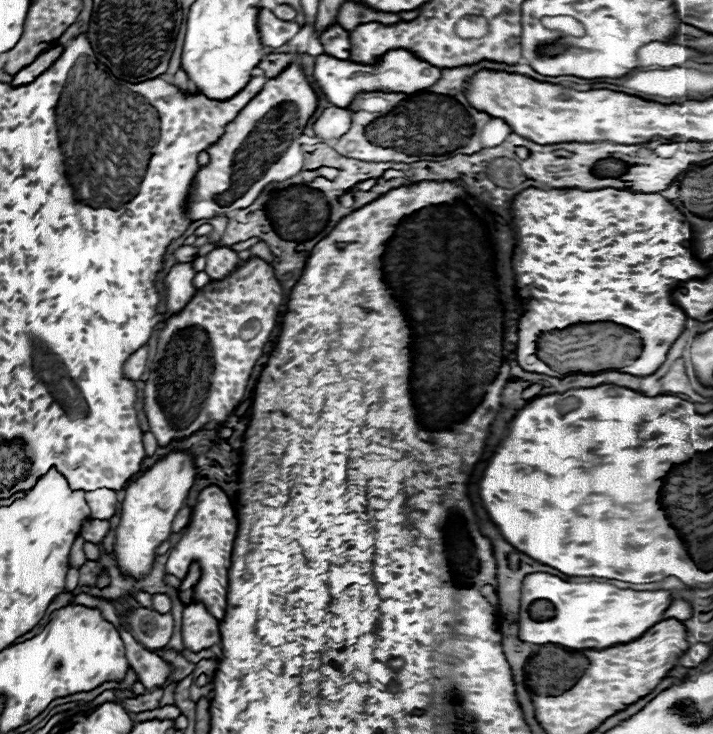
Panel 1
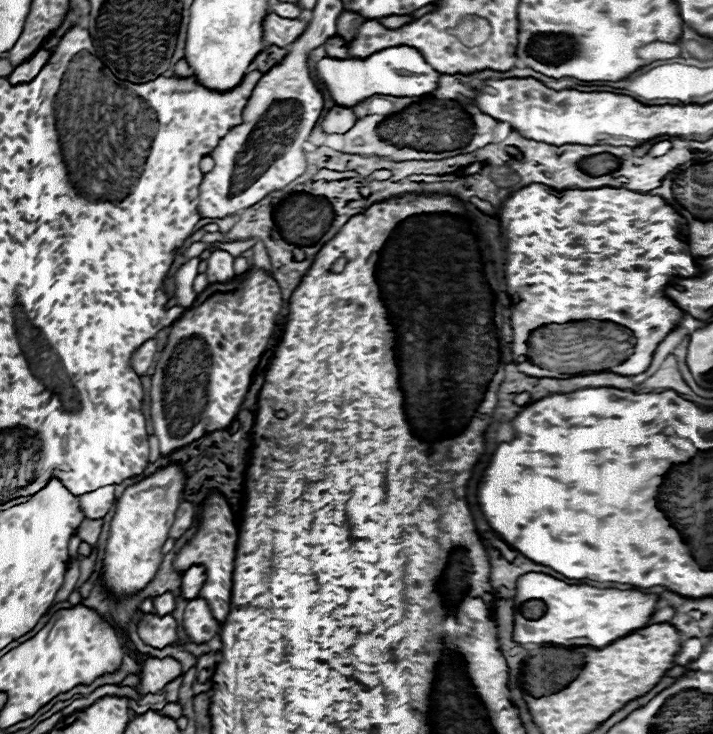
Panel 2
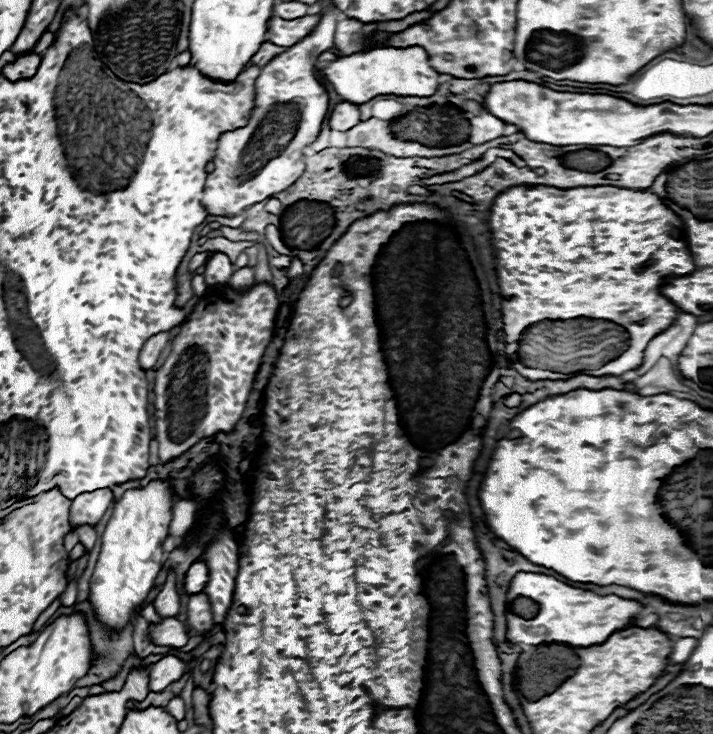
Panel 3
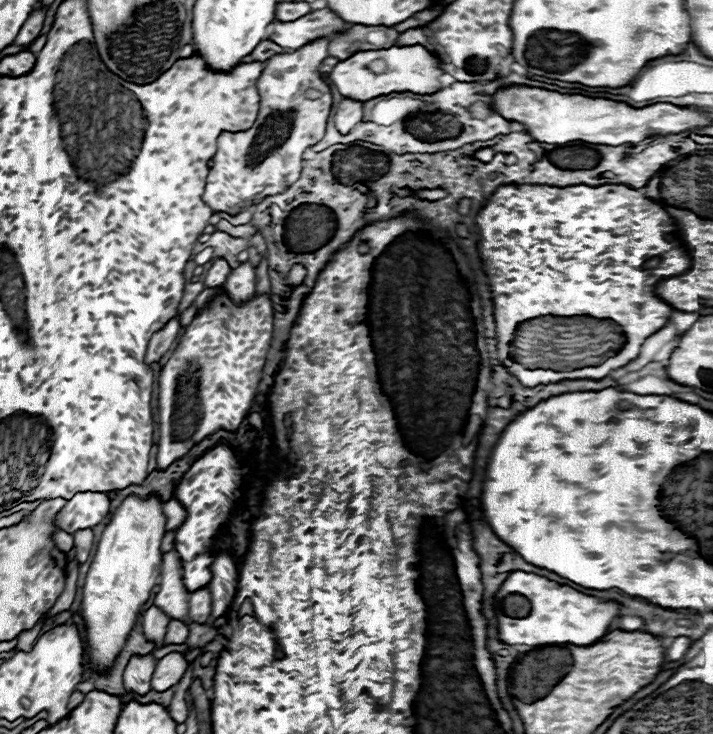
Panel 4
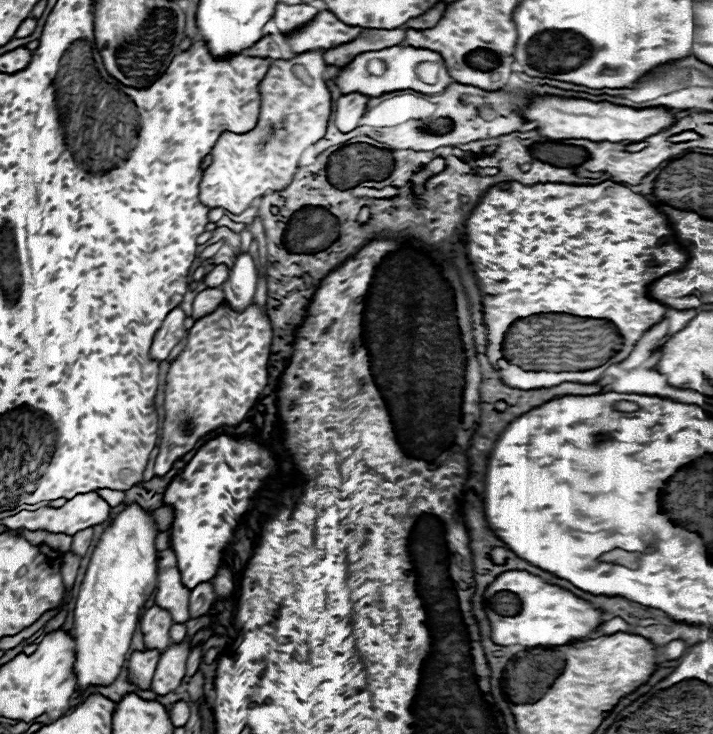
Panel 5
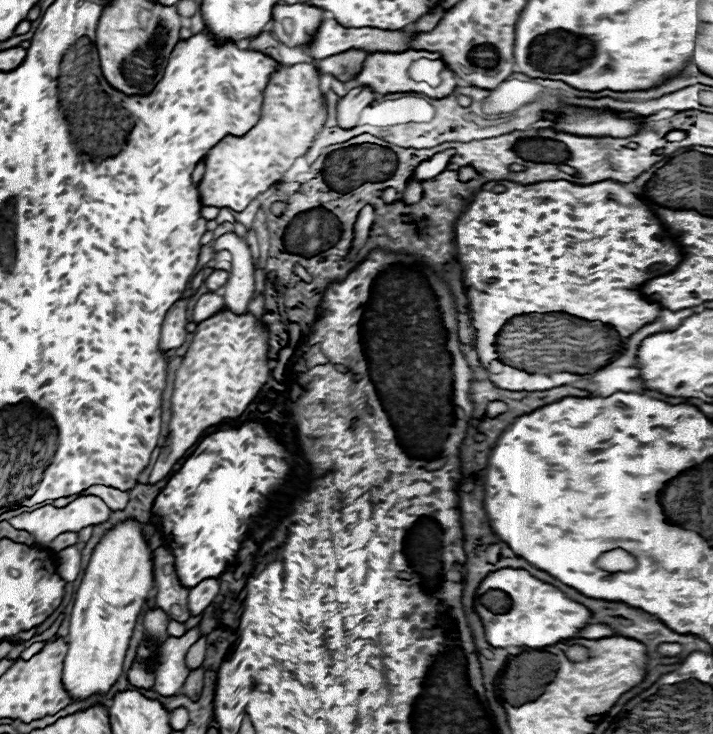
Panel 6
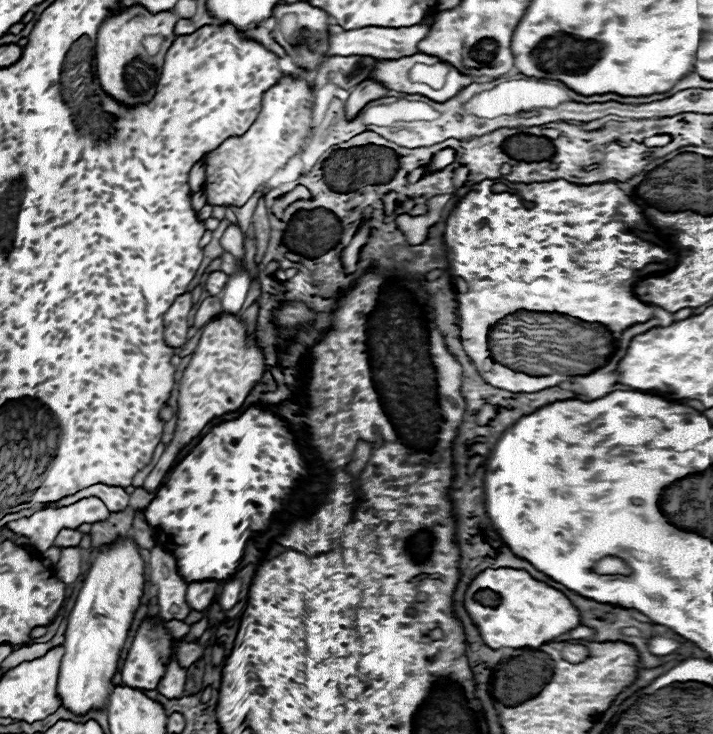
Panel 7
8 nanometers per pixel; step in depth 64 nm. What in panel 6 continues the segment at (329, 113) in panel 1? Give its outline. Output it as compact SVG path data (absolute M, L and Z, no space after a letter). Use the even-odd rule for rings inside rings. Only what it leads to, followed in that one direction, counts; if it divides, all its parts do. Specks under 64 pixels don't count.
M352 88L346 96L338 102L338 126L348 130L356 126L356 120L360 118L360 112L374 102L374 92L368 88Z

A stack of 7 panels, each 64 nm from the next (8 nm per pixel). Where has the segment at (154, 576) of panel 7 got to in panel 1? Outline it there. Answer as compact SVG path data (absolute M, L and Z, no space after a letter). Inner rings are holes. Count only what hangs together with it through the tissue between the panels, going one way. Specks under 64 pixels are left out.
M152 594L152 610L166 614L172 608L172 600L168 594Z

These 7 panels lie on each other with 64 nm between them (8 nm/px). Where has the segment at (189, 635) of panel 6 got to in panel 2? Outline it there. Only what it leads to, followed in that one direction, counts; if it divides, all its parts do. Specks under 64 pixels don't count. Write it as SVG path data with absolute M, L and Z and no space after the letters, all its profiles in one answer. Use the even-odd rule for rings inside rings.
M146 658L140 668L140 680L142 680L142 694L156 694L160 692L168 682L178 678L182 674L180 662L174 658Z

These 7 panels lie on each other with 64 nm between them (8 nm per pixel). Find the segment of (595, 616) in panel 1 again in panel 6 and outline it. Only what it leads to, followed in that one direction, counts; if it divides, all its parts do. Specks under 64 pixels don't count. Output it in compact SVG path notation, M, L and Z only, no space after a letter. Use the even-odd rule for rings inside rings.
M514 568L496 570L484 578L477 593L483 594L492 588L506 592L512 598L512 608L506 614L492 614L488 608L476 604L476 612L480 614L482 624L486 628L486 640L494 648L508 648L508 646L546 648L564 642L568 638L574 638L584 626L590 624L592 612L586 606L570 600L564 592L534 578L526 570L514 570Z

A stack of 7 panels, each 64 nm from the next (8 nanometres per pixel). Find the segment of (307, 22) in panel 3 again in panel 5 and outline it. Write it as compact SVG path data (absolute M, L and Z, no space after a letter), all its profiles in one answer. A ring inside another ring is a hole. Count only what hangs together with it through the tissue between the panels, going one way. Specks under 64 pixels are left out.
M322 10L314 16L314 20L292 34L280 34L282 40L294 50L294 52L308 52L318 48L334 48L338 44L350 42L360 34L360 28L342 24L330 10Z

